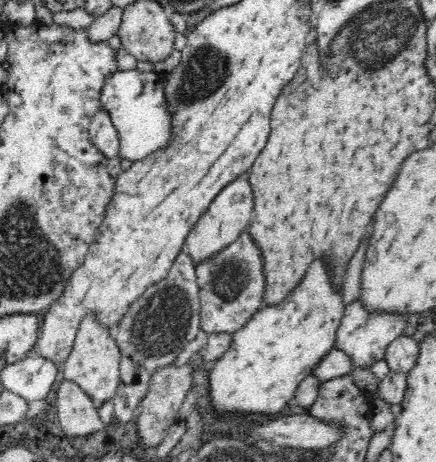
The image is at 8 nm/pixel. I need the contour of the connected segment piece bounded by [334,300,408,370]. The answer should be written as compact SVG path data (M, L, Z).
M360 300L352 302L345 307L344 316L340 320L338 330L336 330L336 344L334 348L342 349L350 355L352 359L352 370L370 368L378 360L385 358L387 346L396 338L399 338L406 329L408 316L404 314L390 314L390 312L370 313L366 307L362 306Z

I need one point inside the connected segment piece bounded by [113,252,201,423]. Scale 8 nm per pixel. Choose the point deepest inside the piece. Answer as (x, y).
(161, 321)

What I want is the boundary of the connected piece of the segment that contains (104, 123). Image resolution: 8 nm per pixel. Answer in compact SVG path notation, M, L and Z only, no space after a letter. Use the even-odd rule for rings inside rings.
M100 108L92 118L88 134L90 141L104 153L107 159L119 156L119 136L110 114Z

